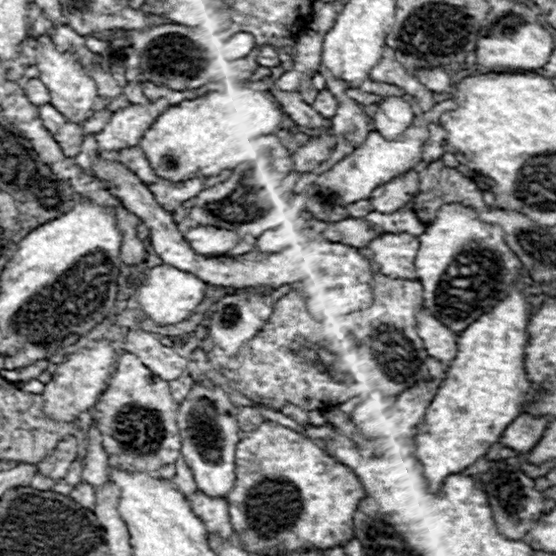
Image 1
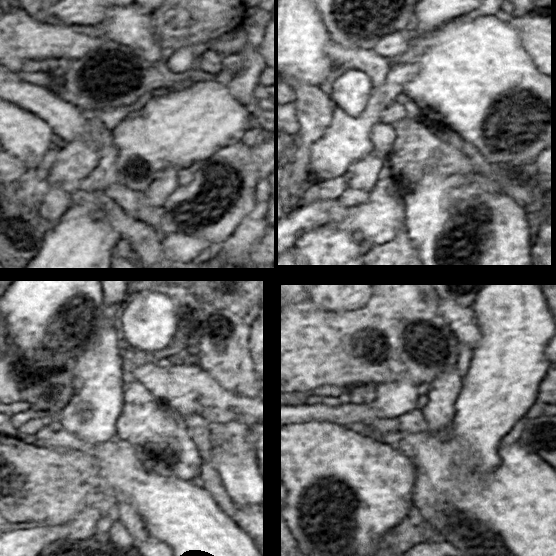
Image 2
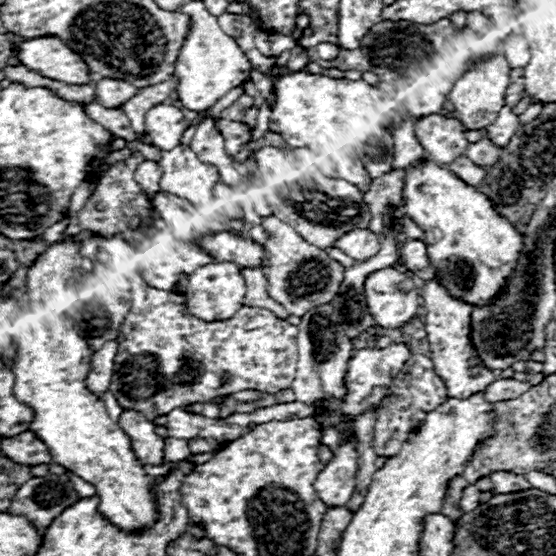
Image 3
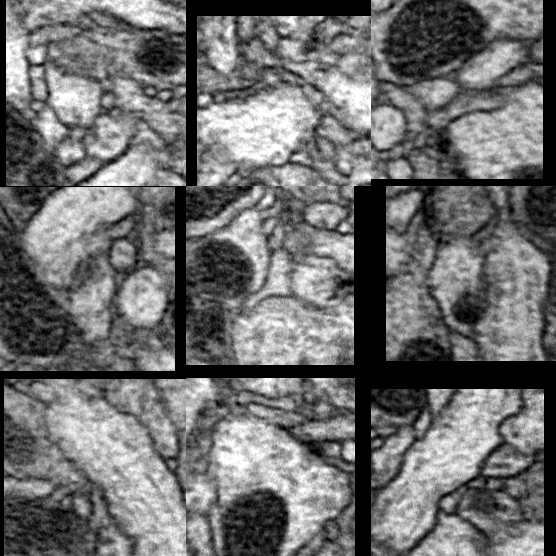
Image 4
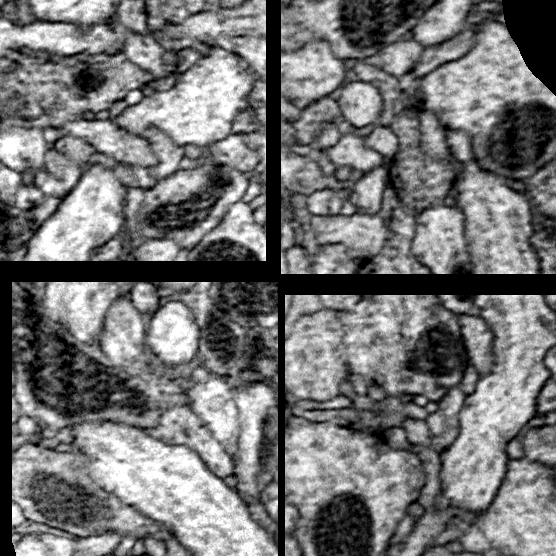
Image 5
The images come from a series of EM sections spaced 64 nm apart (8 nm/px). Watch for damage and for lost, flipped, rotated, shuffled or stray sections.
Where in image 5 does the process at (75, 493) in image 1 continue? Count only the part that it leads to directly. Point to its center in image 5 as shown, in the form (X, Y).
(158, 551)

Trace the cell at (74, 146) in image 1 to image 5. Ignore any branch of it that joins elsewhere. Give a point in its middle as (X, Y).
(30, 199)

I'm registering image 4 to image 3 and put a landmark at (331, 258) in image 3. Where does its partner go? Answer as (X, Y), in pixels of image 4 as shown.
(199, 247)

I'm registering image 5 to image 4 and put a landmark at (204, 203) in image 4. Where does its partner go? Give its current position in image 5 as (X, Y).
(193, 208)

